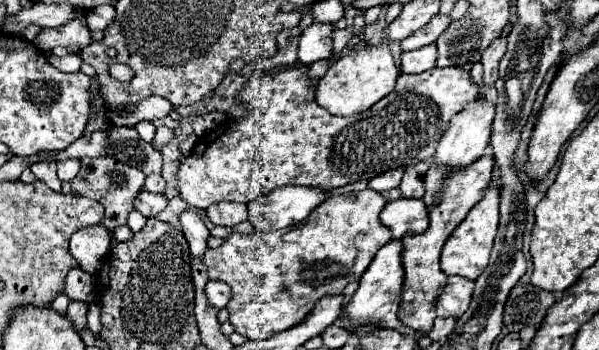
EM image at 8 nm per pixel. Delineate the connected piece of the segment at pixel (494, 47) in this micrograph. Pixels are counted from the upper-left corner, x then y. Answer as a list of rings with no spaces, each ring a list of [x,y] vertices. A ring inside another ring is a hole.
[[[498,37],[484,53],[482,53],[482,65],[484,65],[484,83],[494,85],[498,79],[498,63],[506,53],[506,39]]]

